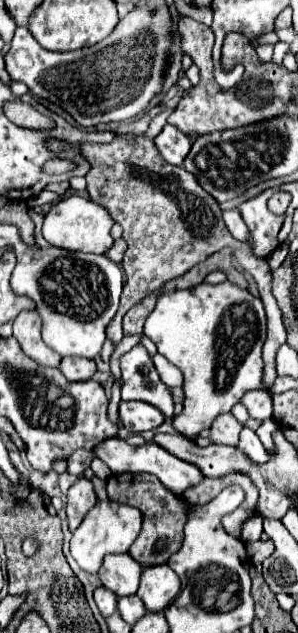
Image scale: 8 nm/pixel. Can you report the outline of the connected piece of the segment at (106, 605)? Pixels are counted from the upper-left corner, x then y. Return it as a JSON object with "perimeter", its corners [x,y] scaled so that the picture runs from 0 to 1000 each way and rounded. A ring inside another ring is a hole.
{"perimeter":[[[329,927],[329,930],[315,934],[315,949],[322,949],[336,968],[342,968],[349,975],[362,975],[362,972],[376,972],[376,968],[389,965],[389,949],[396,949],[396,943],[389,943],[376,934],[362,934],[356,927]]]}

